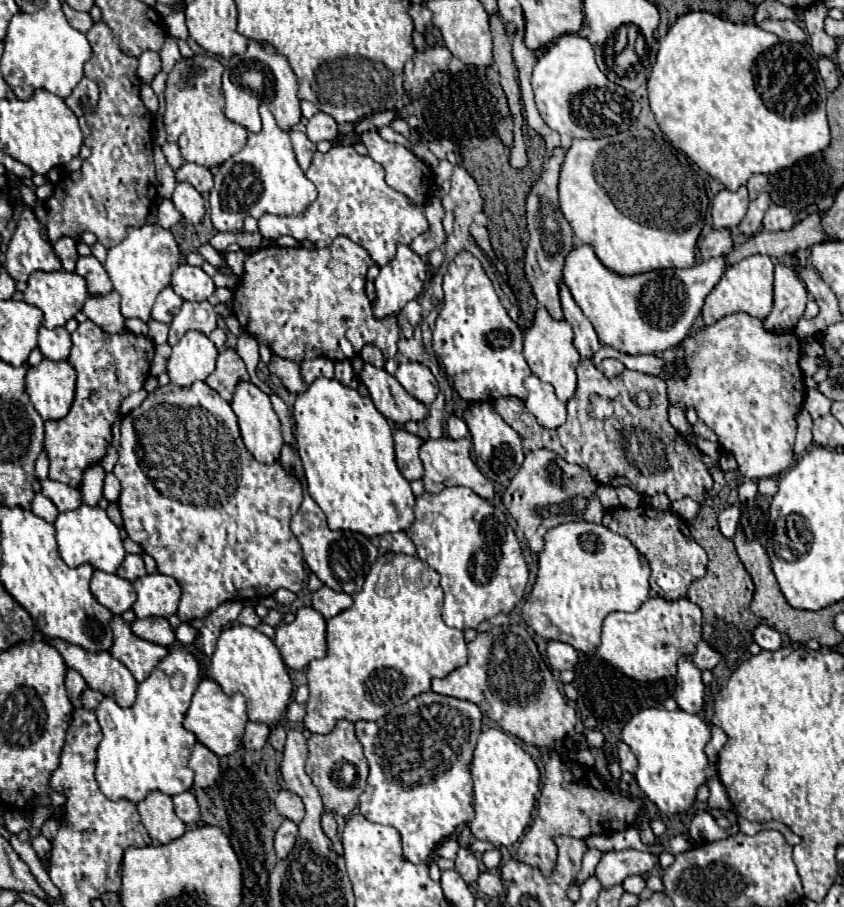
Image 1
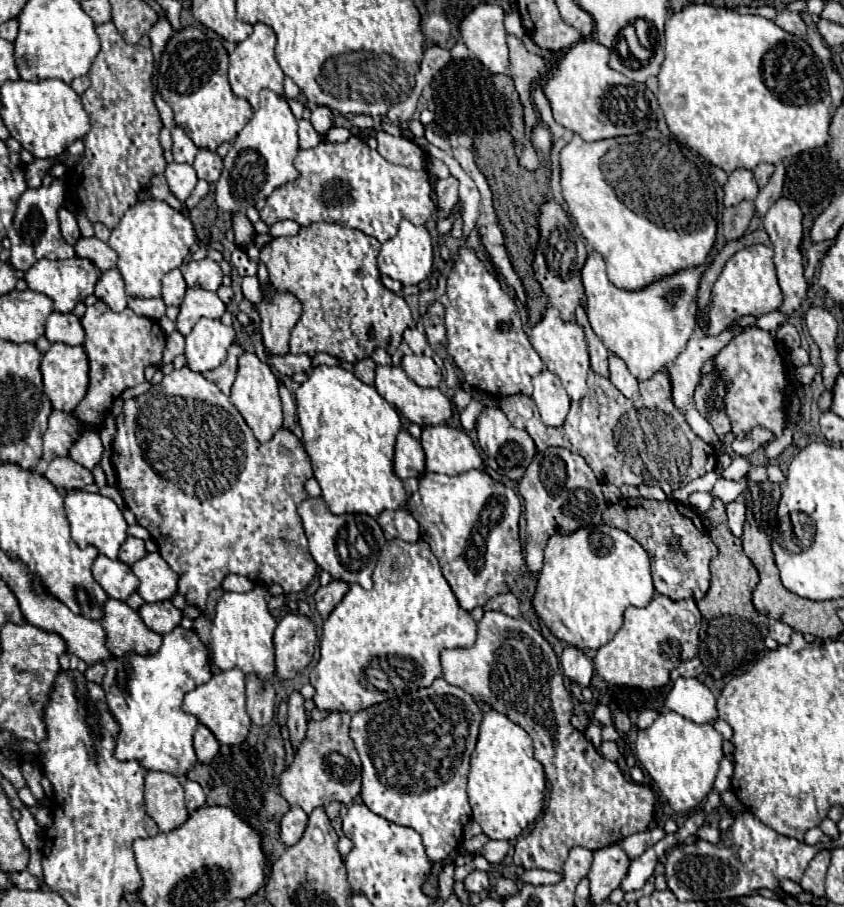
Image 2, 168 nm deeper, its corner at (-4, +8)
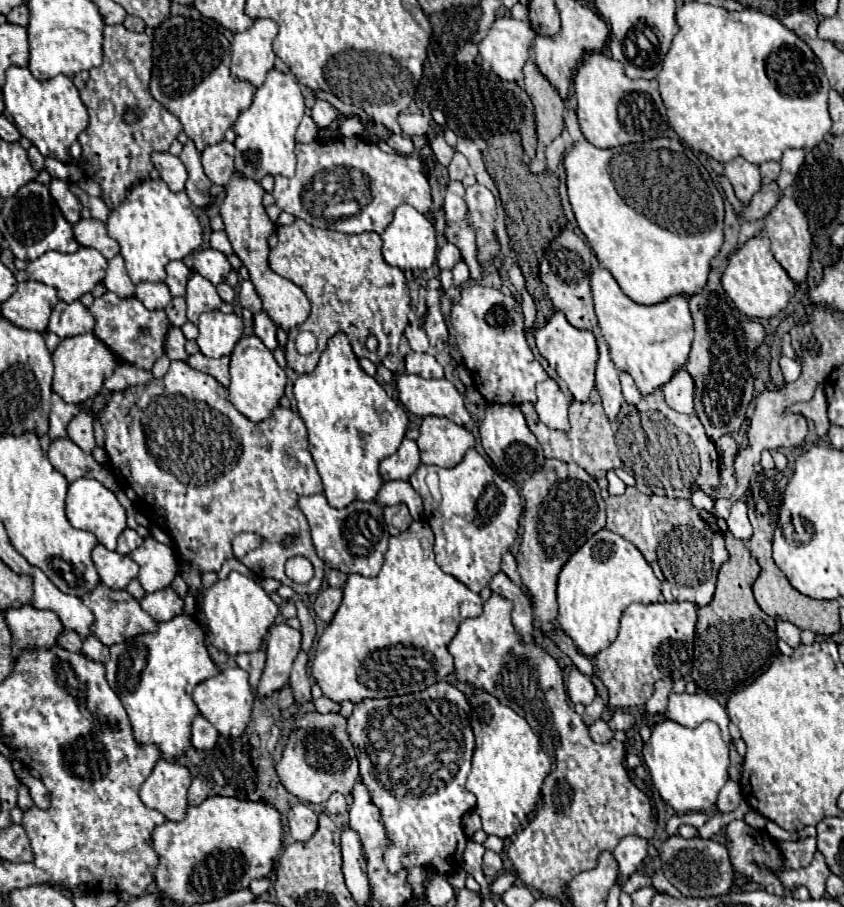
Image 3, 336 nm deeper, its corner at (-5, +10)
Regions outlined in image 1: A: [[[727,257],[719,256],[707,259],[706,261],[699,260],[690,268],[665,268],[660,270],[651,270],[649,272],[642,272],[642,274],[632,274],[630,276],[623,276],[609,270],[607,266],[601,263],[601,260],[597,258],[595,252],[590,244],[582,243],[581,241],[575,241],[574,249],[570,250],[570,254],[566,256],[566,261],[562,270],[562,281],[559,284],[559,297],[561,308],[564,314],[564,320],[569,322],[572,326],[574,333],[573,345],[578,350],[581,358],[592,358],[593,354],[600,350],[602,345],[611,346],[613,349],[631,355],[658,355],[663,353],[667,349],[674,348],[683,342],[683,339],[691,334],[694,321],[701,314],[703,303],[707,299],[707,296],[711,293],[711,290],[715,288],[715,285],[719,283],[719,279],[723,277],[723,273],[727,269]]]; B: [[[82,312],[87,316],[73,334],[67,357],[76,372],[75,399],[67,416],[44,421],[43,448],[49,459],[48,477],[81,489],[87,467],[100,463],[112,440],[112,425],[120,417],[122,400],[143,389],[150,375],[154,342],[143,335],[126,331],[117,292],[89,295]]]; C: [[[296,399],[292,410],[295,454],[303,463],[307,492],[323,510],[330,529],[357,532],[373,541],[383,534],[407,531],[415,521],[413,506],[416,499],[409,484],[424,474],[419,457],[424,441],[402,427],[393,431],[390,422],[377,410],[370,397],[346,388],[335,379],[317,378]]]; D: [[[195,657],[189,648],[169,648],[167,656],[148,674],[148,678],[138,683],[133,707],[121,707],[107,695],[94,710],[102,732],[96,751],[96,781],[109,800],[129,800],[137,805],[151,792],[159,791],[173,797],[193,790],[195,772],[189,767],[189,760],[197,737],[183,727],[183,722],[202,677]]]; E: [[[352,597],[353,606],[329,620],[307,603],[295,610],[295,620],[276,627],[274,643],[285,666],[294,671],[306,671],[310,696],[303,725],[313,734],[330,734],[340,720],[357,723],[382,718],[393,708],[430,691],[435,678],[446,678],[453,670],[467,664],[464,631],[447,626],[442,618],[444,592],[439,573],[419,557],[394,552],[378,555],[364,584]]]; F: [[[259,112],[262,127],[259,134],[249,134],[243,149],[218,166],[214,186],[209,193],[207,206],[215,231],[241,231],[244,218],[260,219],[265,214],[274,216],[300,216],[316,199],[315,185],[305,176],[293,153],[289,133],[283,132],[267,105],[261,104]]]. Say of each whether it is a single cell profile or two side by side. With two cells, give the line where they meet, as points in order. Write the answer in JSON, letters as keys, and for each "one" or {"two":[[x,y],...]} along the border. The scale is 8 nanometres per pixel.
{"A":{"two":[[562,280],[572,299],[591,324],[597,339],[602,344]]},"B":{"two":[[88,319],[109,333],[126,331]]},"C":{"two":[[394,431],[394,459],[400,473],[409,483]]},"D":"one","E":{"two":[[326,620],[326,652],[321,658],[313,659],[305,669]]},"F":"one"}

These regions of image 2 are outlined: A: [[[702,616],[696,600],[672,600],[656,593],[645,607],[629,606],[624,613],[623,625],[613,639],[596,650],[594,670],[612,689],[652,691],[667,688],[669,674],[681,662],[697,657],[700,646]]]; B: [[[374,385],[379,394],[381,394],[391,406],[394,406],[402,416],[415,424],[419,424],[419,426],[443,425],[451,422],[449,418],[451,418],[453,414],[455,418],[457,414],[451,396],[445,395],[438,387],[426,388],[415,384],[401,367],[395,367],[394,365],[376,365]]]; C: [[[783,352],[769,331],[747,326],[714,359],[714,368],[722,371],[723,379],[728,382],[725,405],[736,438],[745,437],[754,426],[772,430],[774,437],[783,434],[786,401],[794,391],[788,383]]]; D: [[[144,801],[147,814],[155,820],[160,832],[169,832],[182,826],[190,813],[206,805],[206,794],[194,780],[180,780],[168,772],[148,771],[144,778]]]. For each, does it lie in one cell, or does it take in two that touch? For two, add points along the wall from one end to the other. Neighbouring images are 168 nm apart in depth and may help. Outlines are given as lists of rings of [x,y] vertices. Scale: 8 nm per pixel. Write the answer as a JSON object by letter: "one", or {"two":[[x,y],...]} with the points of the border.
{"A":"one","B":"one","C":"one","D":{"two":[[181,780],[185,807],[189,813]]}}

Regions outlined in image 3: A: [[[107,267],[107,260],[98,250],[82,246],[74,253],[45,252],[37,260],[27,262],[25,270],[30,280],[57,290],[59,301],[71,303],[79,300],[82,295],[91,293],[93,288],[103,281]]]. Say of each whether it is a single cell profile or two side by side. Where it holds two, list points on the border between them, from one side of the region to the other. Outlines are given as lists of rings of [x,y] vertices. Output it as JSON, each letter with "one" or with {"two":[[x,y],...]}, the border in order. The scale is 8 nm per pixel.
{"A":"one"}

